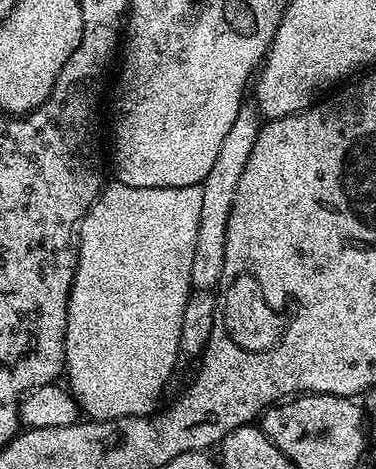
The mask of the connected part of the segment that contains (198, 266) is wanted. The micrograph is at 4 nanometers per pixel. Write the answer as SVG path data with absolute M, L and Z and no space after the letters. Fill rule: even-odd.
M244 105L239 108L233 121L233 129L225 135L221 143L221 153L217 161L213 161L213 169L204 177L201 184L203 197L201 199L201 225L197 235L197 249L193 257L191 270L191 286L195 291L210 292L211 287L219 287L223 272L229 263L229 248L227 245L227 226L233 213L239 182L249 157L253 153L255 142L259 137L261 115L254 106ZM252 107L252 108L251 108ZM228 254L228 255L227 255Z

